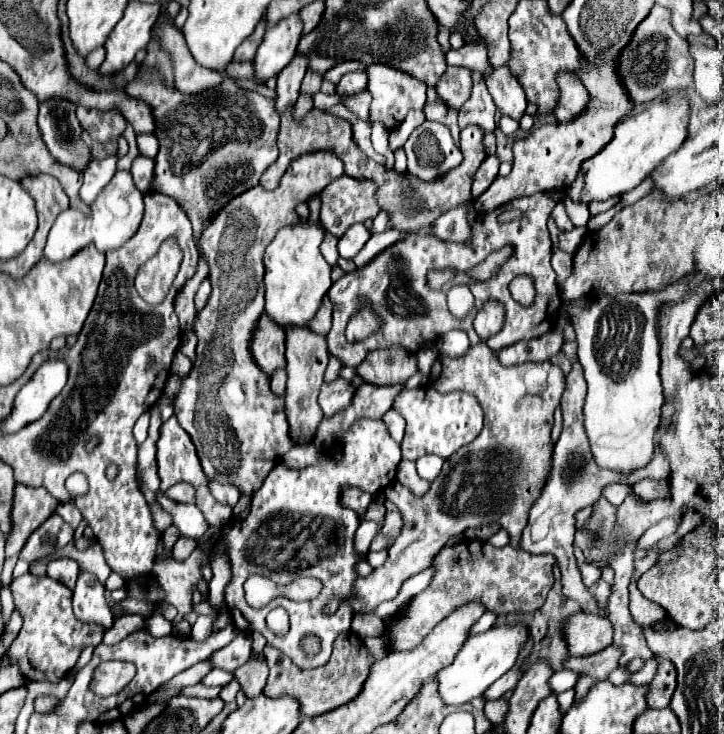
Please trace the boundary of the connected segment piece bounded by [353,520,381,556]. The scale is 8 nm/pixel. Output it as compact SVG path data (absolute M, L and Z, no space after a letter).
M361 520L359 528L355 530L355 538L353 538L353 542L355 542L355 554L365 556L365 554L369 552L369 544L371 544L373 536L379 532L379 528L381 528L381 526L379 526L377 522Z

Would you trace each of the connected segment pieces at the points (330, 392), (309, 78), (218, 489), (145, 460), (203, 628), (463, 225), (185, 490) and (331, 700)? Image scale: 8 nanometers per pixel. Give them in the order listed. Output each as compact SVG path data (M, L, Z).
M335 380L331 384L323 384L319 394L319 406L325 418L333 416L341 408L347 408L353 400L353 394L355 394L355 388L347 380Z
M309 70L309 72L305 74L303 84L301 84L301 92L315 94L315 92L319 92L321 82L323 82L323 76L321 76L321 74L317 74L317 72L311 72L311 70Z
M209 480L209 490L211 490L211 494L221 504L229 504L229 506L235 506L237 500L239 500L239 496L241 496L241 492L237 488L233 488L233 486L221 486L221 484L213 482L213 480Z
M159 402L149 410L151 416L151 426L149 426L149 436L147 440L139 446L139 472L141 472L141 480L143 484L157 492L160 487L160 479L157 470L157 460L155 460L155 452L157 452L157 440L159 440L159 430L161 430L161 414L159 412Z
M199 616L197 618L197 622L193 624L193 630L191 630L191 636L197 640L201 640L201 638L205 638L205 636L209 636L211 634L211 624L213 624L213 620L209 618L209 616Z
M471 201L468 205L462 205L453 208L451 212L443 214L437 218L437 222L433 224L433 228L429 230L431 236L443 240L443 242L461 242L465 244L465 240L469 240L469 228L468 213L470 208L474 209L474 201Z
M175 484L173 488L169 488L169 492L165 492L165 496L169 496L175 502L187 502L193 504L195 502L195 488L191 484Z
M351 630L341 632L335 638L333 654L331 654L329 662L325 666L319 666L319 668L303 670L303 668L295 666L289 656L285 656L281 650L277 650L273 646L265 646L263 656L265 656L265 662L271 670L269 672L269 684L266 684L263 693L270 698L291 694L299 700L301 714L309 717L331 712L331 710L351 702L353 698L357 698L357 694L363 688L363 682L369 676L373 662L375 662L375 658L367 652L367 646L363 644L363 640Z

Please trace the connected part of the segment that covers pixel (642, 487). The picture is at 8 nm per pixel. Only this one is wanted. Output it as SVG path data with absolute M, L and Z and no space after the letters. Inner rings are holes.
M645 478L633 486L633 492L639 500L643 502L653 502L653 500L663 500L669 498L669 482L667 480L653 480Z

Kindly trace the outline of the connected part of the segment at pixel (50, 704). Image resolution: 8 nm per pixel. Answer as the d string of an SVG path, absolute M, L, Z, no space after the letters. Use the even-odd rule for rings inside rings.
M39 696L35 700L35 710L39 714L49 714L59 706L59 702L61 702L61 698L55 698L55 696Z

